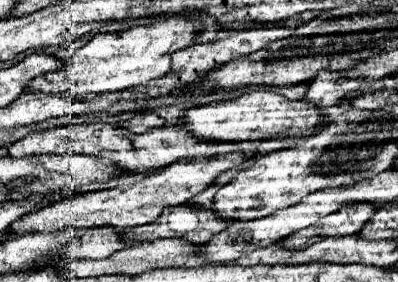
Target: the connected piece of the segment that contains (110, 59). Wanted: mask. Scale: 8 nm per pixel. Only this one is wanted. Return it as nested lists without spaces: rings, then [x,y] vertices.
[[[173,16],[167,20],[157,20],[147,26],[133,26],[127,34],[99,34],[79,48],[69,60],[67,66],[59,72],[45,72],[27,84],[27,92],[71,92],[77,96],[85,94],[105,94],[113,90],[125,90],[139,84],[145,84],[153,78],[161,78],[169,72],[171,54],[193,44],[193,36],[201,26],[193,20]]]

